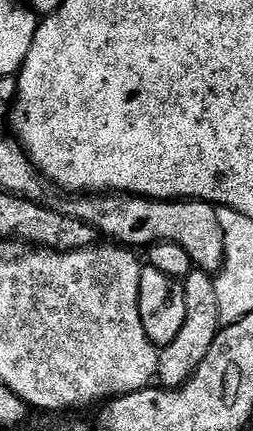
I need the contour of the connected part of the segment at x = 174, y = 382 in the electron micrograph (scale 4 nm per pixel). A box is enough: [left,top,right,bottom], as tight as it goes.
[157,268,221,389]

